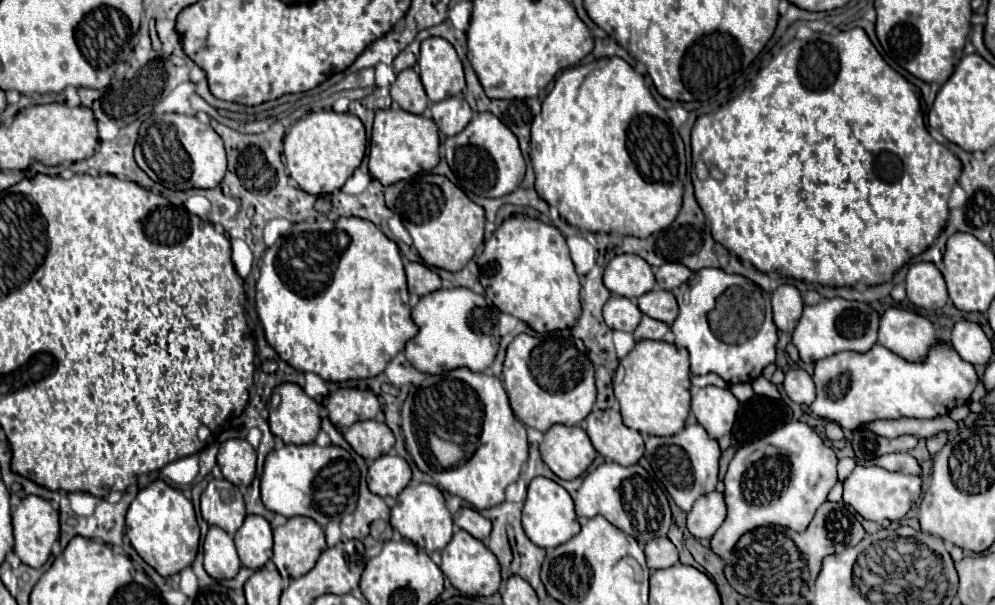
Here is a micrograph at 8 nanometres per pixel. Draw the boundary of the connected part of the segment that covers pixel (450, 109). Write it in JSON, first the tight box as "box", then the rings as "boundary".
{"box":[431,96,473,136],"boundary":[[[455,96],[431,104],[431,114],[439,132],[443,132],[445,136],[459,134],[473,116],[469,104],[463,98],[455,98]]]}

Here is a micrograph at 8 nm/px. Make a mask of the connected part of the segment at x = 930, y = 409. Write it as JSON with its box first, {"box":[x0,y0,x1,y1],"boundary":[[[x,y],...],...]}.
{"box":[809,340,979,430],"boundary":[[[937,340],[923,362],[909,362],[881,344],[867,352],[837,352],[815,364],[817,398],[809,406],[815,416],[857,430],[863,422],[883,418],[937,418],[969,402],[979,378],[949,340]]]}

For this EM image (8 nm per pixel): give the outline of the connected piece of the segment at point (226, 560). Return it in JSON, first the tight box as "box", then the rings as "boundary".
{"box":[203,526,241,580],"boundary":[[[211,526],[203,544],[205,550],[205,570],[215,580],[235,578],[241,562],[233,544],[233,538],[219,526]]]}

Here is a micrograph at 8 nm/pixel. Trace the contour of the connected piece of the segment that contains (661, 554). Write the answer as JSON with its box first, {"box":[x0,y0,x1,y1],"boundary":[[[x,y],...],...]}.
{"box":[645,536,679,570],"boundary":[[[663,536],[663,538],[655,538],[651,542],[647,542],[645,546],[645,556],[647,556],[647,566],[651,570],[659,570],[659,568],[669,568],[675,566],[679,562],[677,556],[677,548],[673,546],[673,542]]]}

